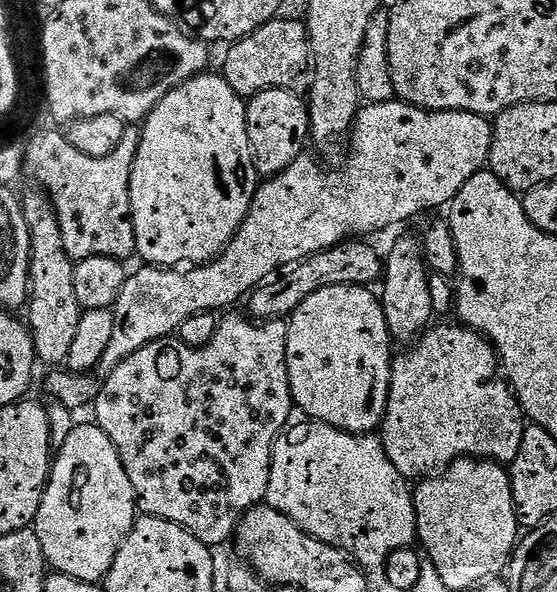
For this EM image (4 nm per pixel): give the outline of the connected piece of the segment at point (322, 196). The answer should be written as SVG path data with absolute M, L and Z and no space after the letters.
M393 98L386 102L378 102L377 104L365 103L361 107L359 114L356 116L356 123L352 125L350 133L350 141L352 140L352 149L348 152L348 165L341 172L327 172L322 165L316 160L311 160L308 154L299 156L286 170L282 170L276 176L267 177L257 187L256 197L252 199L250 210L246 214L246 218L242 222L242 226L234 234L234 238L223 248L219 256L199 265L189 267L187 270L177 270L172 266L140 266L137 272L133 271L129 275L126 286L122 286L122 294L118 294L114 307L111 309L114 314L114 334L110 338L110 346L106 346L106 354L102 354L102 358L98 362L98 366L92 372L73 372L71 370L52 370L48 377L44 380L44 392L48 395L49 401L57 400L62 402L62 406L73 410L79 410L87 406L95 405L98 394L102 387L101 378L109 376L117 366L126 358L133 356L138 350L142 350L142 346L146 346L155 340L162 340L171 337L173 334L179 333L181 326L201 312L219 313L219 308L228 308L231 304L236 304L245 299L251 293L253 288L259 284L265 283L269 278L275 277L281 270L287 269L293 264L300 263L307 256L318 254L322 250L332 248L335 244L342 244L349 238L364 238L367 237L367 232L380 232L383 228L388 228L391 224L404 224L407 220L412 220L415 216L420 216L423 212L428 212L431 208L440 208L451 205L452 199L458 194L458 190L462 190L462 186L466 186L466 182L470 182L470 178L474 178L474 174L485 171L488 163L488 155L492 149L492 125L493 121L487 116L479 116L473 112L428 112L424 108L419 108L413 104L407 104L404 100Z

